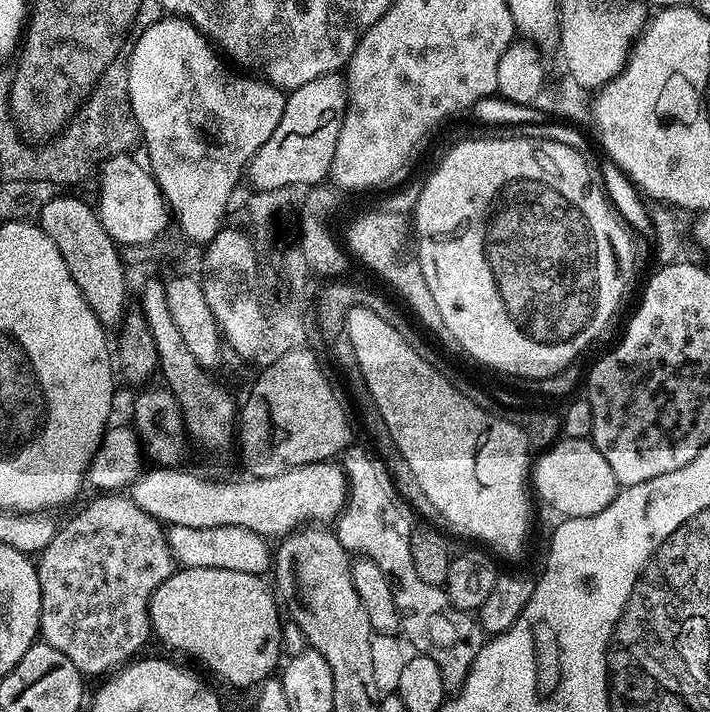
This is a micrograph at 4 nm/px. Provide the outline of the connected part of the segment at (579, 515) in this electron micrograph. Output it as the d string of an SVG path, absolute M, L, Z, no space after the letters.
M561 439L539 453L540 461L534 464L534 492L564 518L587 520L598 510L606 510L614 502L618 485L606 458L598 454L591 439Z

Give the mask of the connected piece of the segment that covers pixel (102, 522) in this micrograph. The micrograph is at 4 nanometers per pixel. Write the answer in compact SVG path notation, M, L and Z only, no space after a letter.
M100 494L96 497L97 500L90 501L81 512L74 513L65 524L57 527L54 538L39 553L36 564L42 598L39 635L43 643L54 646L54 650L62 650L85 678L107 677L137 655L135 652L153 635L148 613L150 598L166 578L178 571L164 524L134 506L131 495Z

